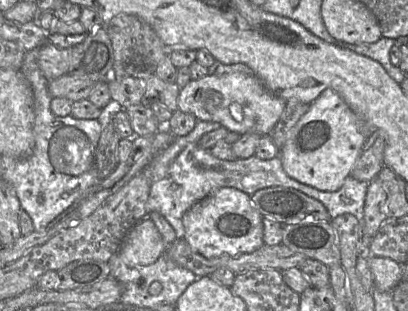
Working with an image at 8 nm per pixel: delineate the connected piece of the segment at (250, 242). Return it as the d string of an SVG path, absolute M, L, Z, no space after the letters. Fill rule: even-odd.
M222 187L195 203L183 215L184 239L194 252L206 258L251 253L263 244L263 216L247 193L232 187Z

